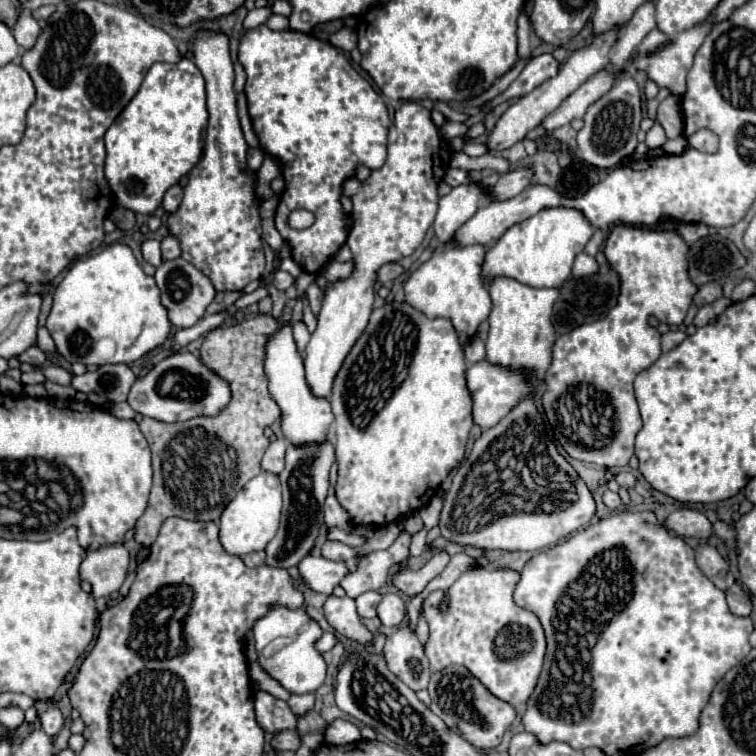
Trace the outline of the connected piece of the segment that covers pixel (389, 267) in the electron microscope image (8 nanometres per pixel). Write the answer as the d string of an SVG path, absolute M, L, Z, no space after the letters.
M386 263L384 267L380 267L376 271L376 281L378 283L388 283L388 281L396 279L400 273L402 273L402 267L398 263Z

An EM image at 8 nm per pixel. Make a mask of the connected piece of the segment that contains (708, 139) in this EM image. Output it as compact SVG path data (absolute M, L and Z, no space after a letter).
M700 129L696 131L694 135L688 137L688 145L696 151L702 151L702 153L716 153L718 149L718 139L712 131L706 131L706 129Z

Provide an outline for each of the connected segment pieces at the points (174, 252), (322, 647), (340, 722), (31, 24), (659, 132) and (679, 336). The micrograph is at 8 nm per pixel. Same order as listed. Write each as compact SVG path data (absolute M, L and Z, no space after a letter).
M168 235L162 239L162 257L168 259L176 259L180 255L180 241L174 235Z
M324 632L322 637L315 643L315 647L319 652L323 653L332 649L336 643L337 639L334 634Z
M336 719L326 727L324 741L330 745L346 745L360 741L360 729L354 723L348 723L344 719Z
M22 13L16 27L14 27L14 37L16 37L16 43L22 47L22 49L32 49L36 39L40 35L40 25L36 23L36 19L28 13Z
M654 123L654 127L646 133L646 145L654 149L654 147L660 147L664 143L666 143L666 133L658 123Z
M668 331L662 335L662 353L668 353L676 345L680 345L686 339L684 331Z

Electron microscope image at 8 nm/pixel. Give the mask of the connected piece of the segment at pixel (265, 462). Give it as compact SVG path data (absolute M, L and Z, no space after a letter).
M284 439L272 441L262 457L262 469L268 473L280 473L284 469L284 451L286 451Z

